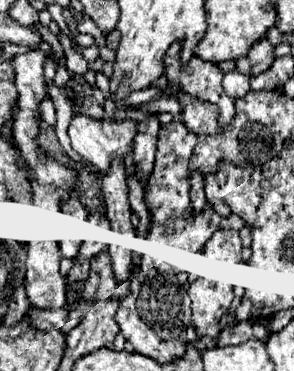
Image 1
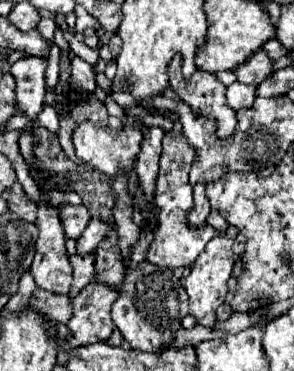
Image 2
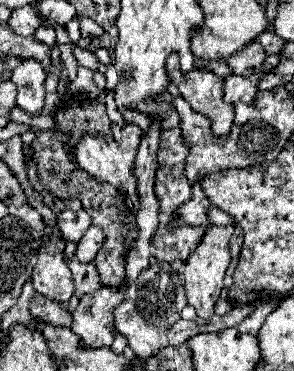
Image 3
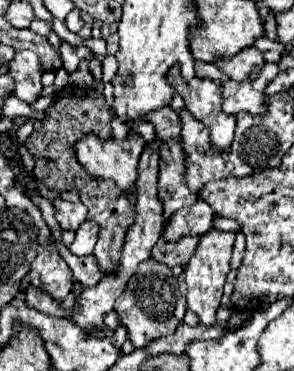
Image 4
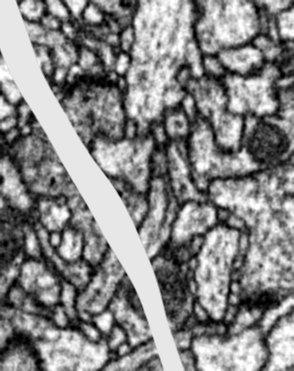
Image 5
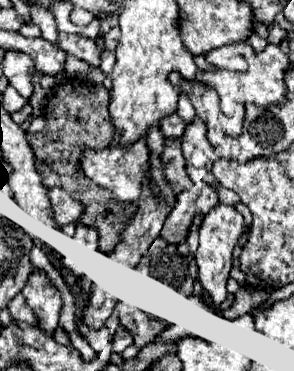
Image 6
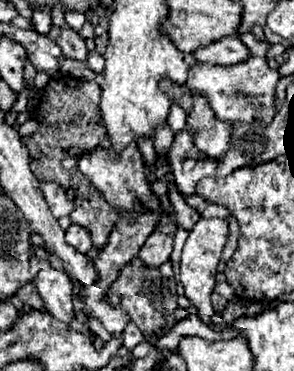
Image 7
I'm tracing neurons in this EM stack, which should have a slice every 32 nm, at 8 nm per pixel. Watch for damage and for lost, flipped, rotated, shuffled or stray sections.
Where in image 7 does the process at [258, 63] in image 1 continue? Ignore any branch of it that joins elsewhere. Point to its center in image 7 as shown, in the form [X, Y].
[227, 52]

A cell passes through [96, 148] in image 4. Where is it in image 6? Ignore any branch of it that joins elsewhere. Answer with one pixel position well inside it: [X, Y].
[123, 170]

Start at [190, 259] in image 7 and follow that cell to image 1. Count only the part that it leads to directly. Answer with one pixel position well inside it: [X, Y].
[211, 296]

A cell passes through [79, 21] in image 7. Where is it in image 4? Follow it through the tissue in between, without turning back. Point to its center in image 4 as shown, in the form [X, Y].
[74, 23]

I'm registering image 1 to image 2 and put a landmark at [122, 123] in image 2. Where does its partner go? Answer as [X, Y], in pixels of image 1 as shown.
[118, 122]

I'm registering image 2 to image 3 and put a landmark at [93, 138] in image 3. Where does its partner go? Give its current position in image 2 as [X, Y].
[91, 131]

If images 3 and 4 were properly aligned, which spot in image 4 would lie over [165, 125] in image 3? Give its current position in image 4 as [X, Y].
[167, 132]

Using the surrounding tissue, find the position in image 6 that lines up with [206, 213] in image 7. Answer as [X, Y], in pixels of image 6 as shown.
[221, 196]

